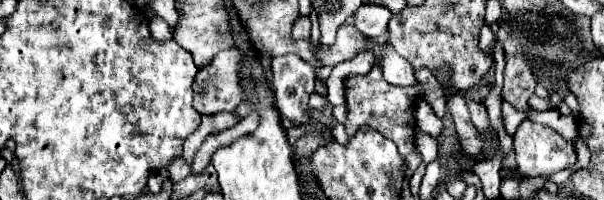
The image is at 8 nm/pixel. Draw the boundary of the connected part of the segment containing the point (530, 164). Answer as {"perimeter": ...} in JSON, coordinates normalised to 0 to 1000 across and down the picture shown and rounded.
{"perimeter":[[[868,600],[851,670],[851,760],[864,880],[911,880],[954,810],[950,730],[914,640]]]}

